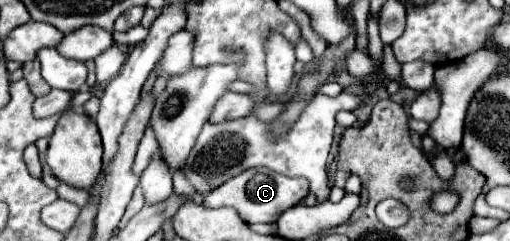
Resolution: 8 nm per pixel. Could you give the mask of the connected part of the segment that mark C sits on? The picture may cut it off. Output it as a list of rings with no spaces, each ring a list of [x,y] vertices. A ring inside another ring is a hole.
[[[255,167],[255,169],[247,169],[243,173],[239,173],[237,177],[231,177],[231,181],[225,181],[223,185],[219,185],[219,189],[213,189],[203,205],[211,207],[211,209],[219,209],[219,207],[233,207],[239,217],[243,217],[245,223],[253,225],[253,223],[275,223],[283,211],[287,211],[289,207],[301,203],[309,193],[309,181],[303,177],[285,177],[279,175],[271,169],[263,169],[263,167]]]

